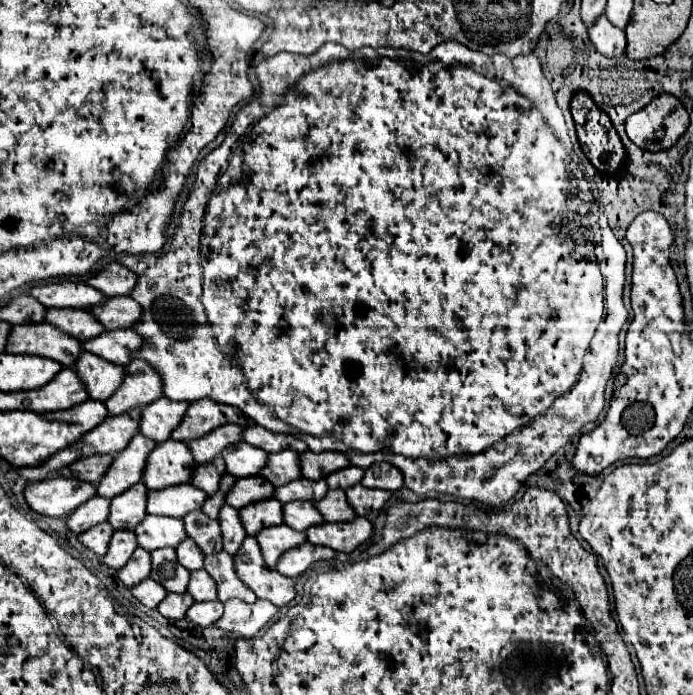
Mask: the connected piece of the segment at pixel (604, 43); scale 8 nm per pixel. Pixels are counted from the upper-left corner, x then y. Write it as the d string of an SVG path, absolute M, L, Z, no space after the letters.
M601 15L595 27L589 29L589 39L603 57L623 57L625 55L625 47L627 47L625 33L619 31L615 25L611 25L605 15Z

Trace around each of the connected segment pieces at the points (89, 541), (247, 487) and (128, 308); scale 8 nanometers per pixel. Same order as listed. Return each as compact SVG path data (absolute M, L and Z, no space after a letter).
M99 523L87 531L83 531L79 535L79 541L89 547L91 551L95 551L99 557L103 557L107 551L109 551L109 541L111 541L111 535L113 535L113 527L109 523Z
M261 475L243 477L243 479L237 479L235 487L227 493L227 503L235 509L243 509L251 503L271 499L273 493L275 493L275 487Z
M113 297L107 299L107 303L93 307L91 313L99 317L107 329L125 329L139 323L143 307L139 307L139 303L135 303L131 297Z

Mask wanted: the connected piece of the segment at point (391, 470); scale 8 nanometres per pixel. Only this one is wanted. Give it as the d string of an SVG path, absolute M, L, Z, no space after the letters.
M375 463L365 471L365 477L361 479L361 485L397 491L397 489L403 487L403 475L391 463Z

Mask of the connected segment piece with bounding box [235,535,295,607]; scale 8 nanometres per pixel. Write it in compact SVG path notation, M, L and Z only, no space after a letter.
M251 535L235 555L235 569L239 579L253 589L259 599L267 599L277 607L283 607L295 597L295 583L263 563L261 547Z

